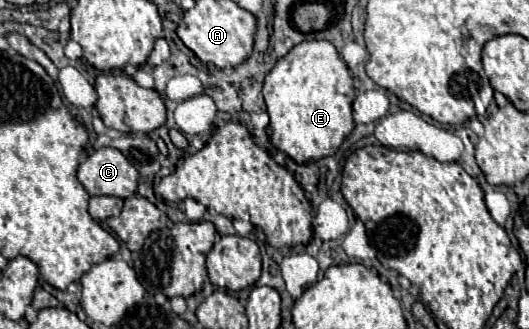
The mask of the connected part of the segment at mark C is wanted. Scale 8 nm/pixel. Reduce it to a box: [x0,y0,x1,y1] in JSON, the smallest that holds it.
[77,148,137,196]

